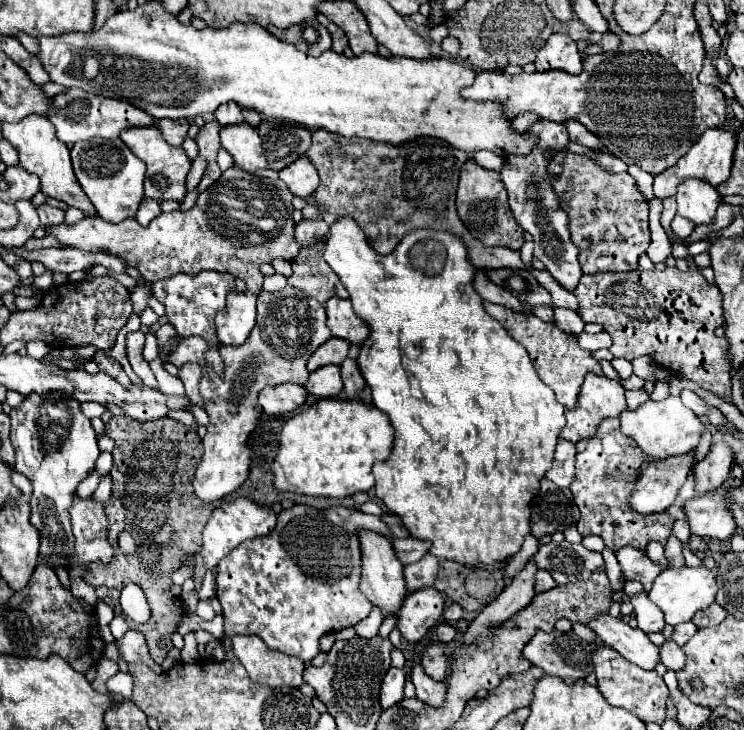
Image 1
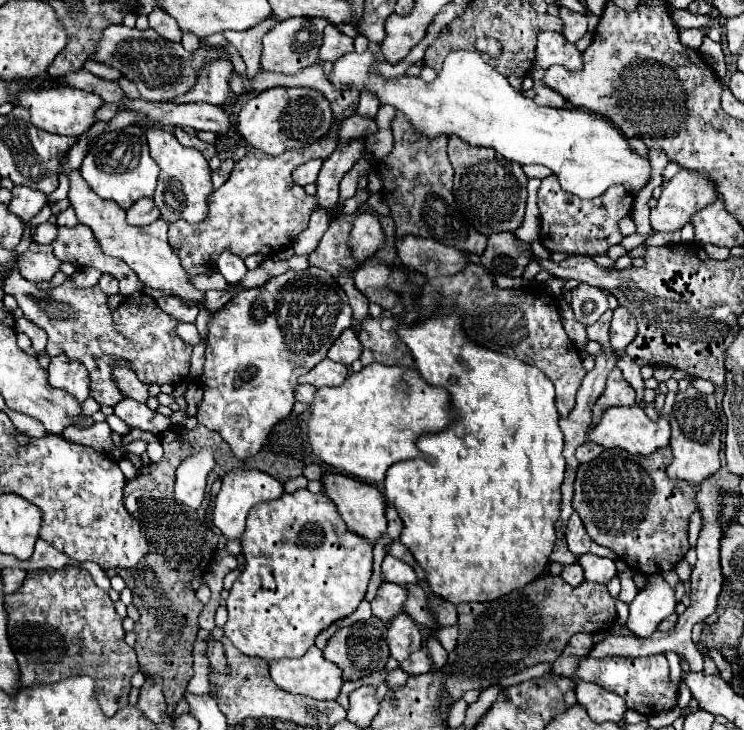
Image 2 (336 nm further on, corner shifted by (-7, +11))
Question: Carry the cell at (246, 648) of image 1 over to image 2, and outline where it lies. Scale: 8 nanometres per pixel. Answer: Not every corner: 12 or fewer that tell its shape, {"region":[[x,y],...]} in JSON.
{"region":[[317,647],[299,659],[271,661],[283,691],[337,699],[341,669]]}

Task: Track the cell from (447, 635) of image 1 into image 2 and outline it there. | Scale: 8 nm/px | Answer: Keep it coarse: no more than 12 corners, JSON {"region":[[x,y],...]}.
{"region":[[445,627],[437,633],[447,653],[457,647],[457,627]]}

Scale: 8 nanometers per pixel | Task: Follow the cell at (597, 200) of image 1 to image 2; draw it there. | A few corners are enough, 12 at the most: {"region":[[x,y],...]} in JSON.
{"region":[[541,181],[539,241],[549,251],[601,255],[623,239],[633,195],[601,197]]}

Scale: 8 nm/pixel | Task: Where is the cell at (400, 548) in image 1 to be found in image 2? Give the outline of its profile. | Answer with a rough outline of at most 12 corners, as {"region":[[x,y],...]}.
{"region":[[391,555],[383,577],[391,583],[417,583],[415,571]]}

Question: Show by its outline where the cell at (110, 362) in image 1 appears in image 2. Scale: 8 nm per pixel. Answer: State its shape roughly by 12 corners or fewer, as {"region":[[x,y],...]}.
{"region":[[135,399],[115,405],[115,415],[131,429],[161,433],[169,417]]}

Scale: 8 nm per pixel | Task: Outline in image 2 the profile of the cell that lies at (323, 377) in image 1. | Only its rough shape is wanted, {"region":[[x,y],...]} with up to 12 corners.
{"region":[[323,359],[299,383],[337,387],[347,379],[347,367]]}

